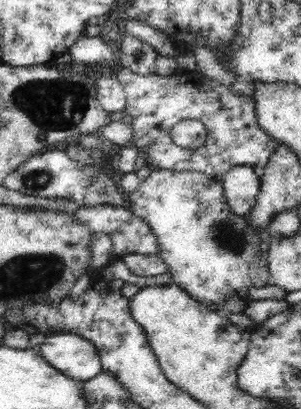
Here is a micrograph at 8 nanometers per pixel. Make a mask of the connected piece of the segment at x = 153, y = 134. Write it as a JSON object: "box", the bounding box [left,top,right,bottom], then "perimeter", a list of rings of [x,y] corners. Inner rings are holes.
{"box":[117,66,276,178],"perimeter":[[[122,66],[122,69],[117,74],[118,82],[126,94],[125,115],[121,121],[131,124],[133,133],[130,141],[136,146],[137,151],[141,147],[146,147],[147,159],[150,159],[152,151],[156,151],[156,155],[152,155],[152,159],[154,159],[152,163],[155,164],[146,164],[150,169],[172,168],[172,170],[194,170],[201,171],[210,177],[220,178],[236,166],[252,166],[258,170],[265,166],[276,141],[257,122],[253,97],[232,93],[228,86],[220,85],[217,81],[207,79],[197,74],[197,72],[185,73],[178,71],[168,75],[168,77],[157,74],[142,76],[134,73],[133,70],[124,69],[124,66]],[[183,119],[196,119],[202,122],[207,129],[205,142],[195,150],[186,150],[177,147],[170,137],[172,127]]]}

